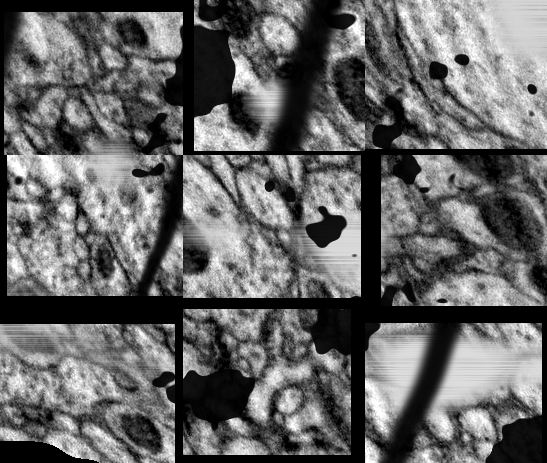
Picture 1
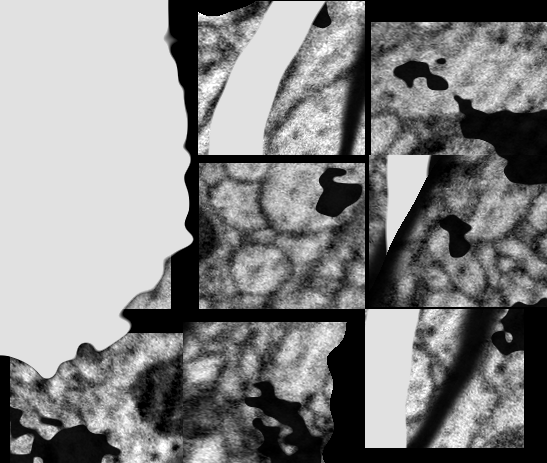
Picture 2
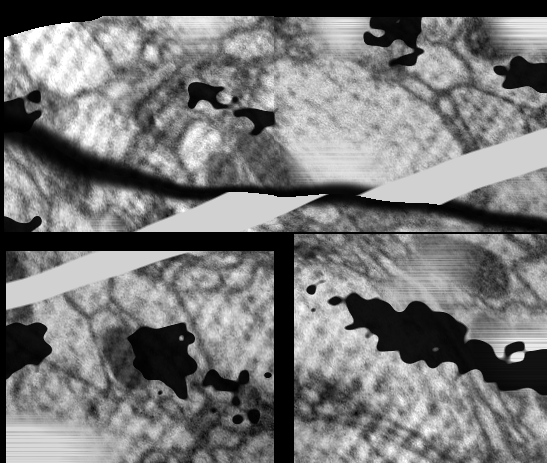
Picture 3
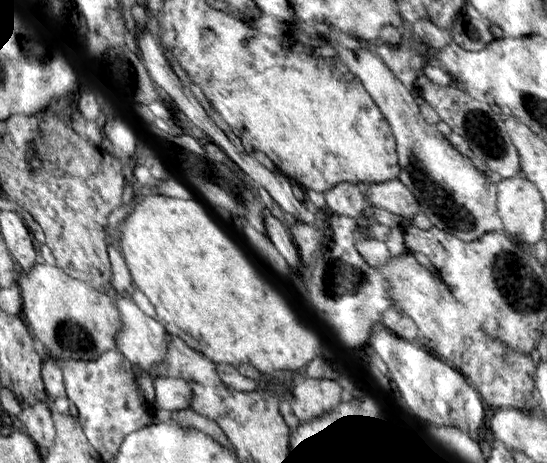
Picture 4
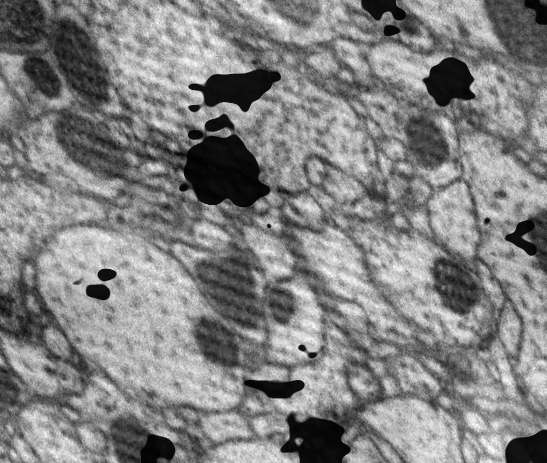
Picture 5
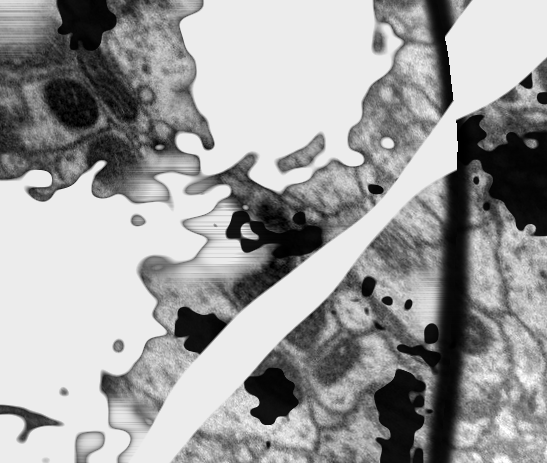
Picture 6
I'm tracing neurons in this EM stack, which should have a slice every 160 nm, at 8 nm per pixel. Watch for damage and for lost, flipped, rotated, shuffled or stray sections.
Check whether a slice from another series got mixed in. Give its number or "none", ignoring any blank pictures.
2

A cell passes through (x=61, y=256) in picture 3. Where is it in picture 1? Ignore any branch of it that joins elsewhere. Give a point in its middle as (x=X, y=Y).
(x=262, y=195)

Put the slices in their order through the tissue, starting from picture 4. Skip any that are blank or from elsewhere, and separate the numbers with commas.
4, 3, 5, 6, 1

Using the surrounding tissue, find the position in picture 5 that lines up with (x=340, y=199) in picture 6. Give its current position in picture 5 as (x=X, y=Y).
(x=276, y=171)

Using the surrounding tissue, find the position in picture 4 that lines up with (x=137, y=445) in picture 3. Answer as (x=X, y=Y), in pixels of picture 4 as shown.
(x=477, y=51)

